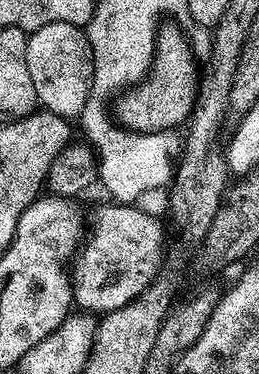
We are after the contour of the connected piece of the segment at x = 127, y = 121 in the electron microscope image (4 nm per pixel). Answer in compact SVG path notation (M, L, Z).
M160 26L155 59L146 79L118 96L117 119L128 131L169 131L190 120L191 106L195 104L197 63L191 60L186 41L175 39L178 35L177 28Z

